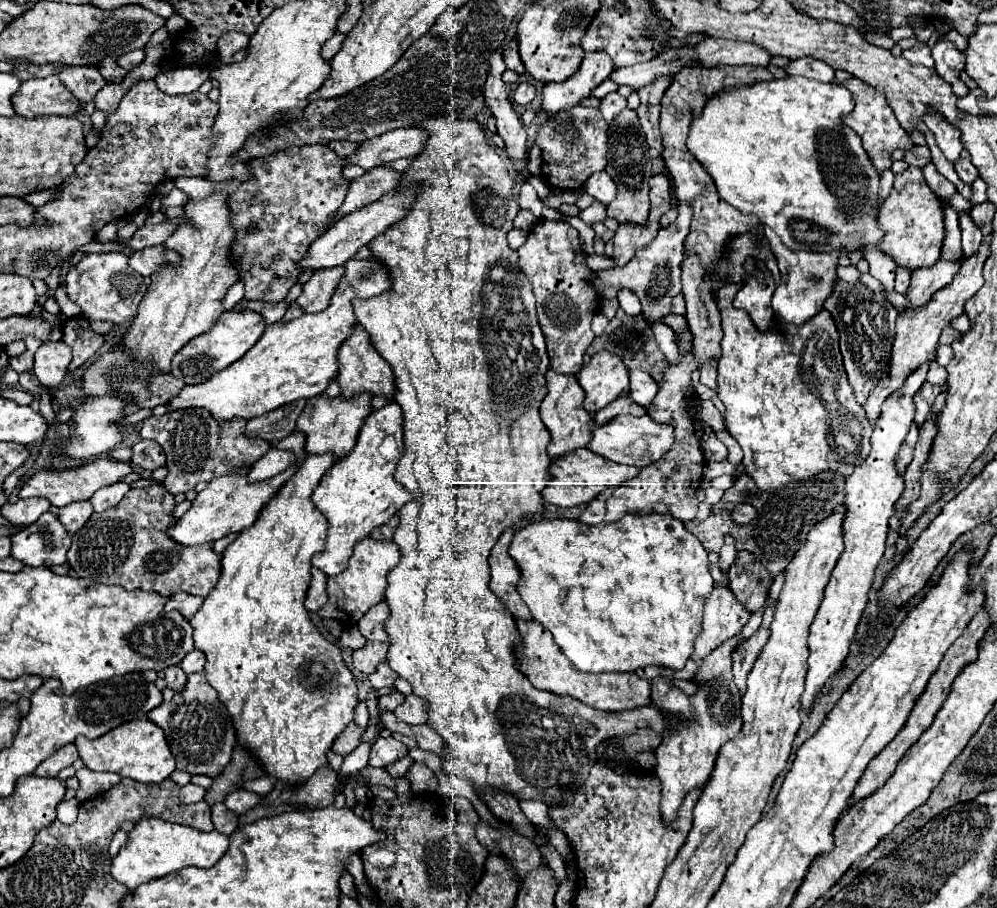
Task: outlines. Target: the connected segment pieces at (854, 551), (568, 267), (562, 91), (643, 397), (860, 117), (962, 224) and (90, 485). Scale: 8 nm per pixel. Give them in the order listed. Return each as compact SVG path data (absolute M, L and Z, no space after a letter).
M935 357L921 363L903 381L903 387L893 391L885 399L881 407L881 415L873 427L869 457L863 463L859 463L853 475L849 475L847 479L847 487L845 487L847 515L845 515L845 533L843 533L845 551L841 553L831 573L831 579L825 587L825 599L813 619L811 633L809 633L809 671L805 679L805 693L801 697L801 707L805 713L811 711L813 699L821 693L823 685L841 669L843 661L849 655L851 641L855 639L857 625L867 605L867 595L873 583L875 567L883 559L885 539L889 531L889 517L893 515L893 507L903 493L903 477L895 469L895 457L913 423L913 413L915 413L913 395L925 383L925 375L933 361Z
M541 221L531 229L523 247L519 247L519 265L537 297L537 319L547 341L551 367L559 373L577 375L583 355L595 337L591 319L599 309L599 295L591 285L593 271L581 251L577 229L565 223Z
M603 51L585 53L579 71L575 71L571 79L565 79L563 83L547 83L543 87L543 111L549 117L555 117L559 109L579 105L581 99L591 95L591 89L609 79L613 69L613 61Z
M633 369L629 371L629 381L629 397L641 407L649 407L657 391L657 383L653 381L653 377L645 369Z
M855 77L843 81L841 85L851 91L853 101L855 101L855 109L853 109L849 115L843 117L843 123L845 123L847 127L851 127L851 129L861 137L863 149L867 151L869 159L873 161L875 169L877 169L879 175L881 175L881 173L883 173L885 169L889 169L891 163L893 163L893 161L891 161L891 153L893 153L895 149L909 151L909 149L913 149L913 143L911 143L909 135L899 127L899 121L895 119L895 115L893 115L889 103L887 103L887 99L885 99L885 95L883 95L881 91L875 91L869 83L865 83L865 81L861 81L861 79L855 79Z
M959 213L959 229L961 229L961 243L963 243L963 255L973 255L981 244L981 229L975 227L969 213Z
M95 459L91 463L85 463L81 467L75 469L63 469L63 471L53 471L53 469L41 469L37 471L31 479L27 479L27 483L21 487L19 491L19 499L25 497L45 497L51 501L51 505L55 507L65 507L73 501L85 501L91 499L93 493L101 487L113 485L117 483L123 475L131 473L131 465L115 461L115 459Z

